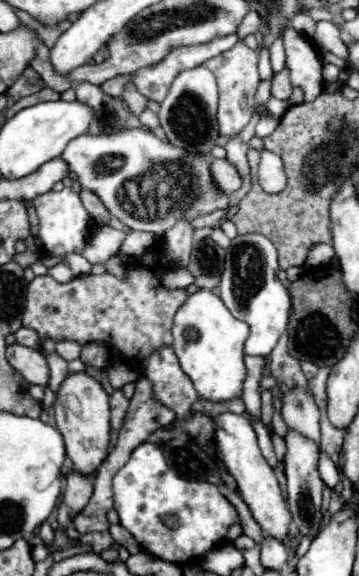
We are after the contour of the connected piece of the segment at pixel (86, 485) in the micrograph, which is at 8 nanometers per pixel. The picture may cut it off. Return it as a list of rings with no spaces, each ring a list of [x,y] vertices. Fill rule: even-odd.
[[[71,470],[67,474],[67,488],[59,504],[59,518],[57,518],[61,530],[65,530],[75,518],[75,514],[79,514],[87,506],[91,490],[93,490],[93,476],[85,476],[77,470]]]

